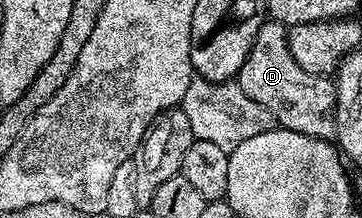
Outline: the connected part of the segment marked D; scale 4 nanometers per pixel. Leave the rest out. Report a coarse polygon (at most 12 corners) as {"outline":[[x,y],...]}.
{"outline":[[264,20],[239,87],[282,128],[334,138],[335,82]]}

